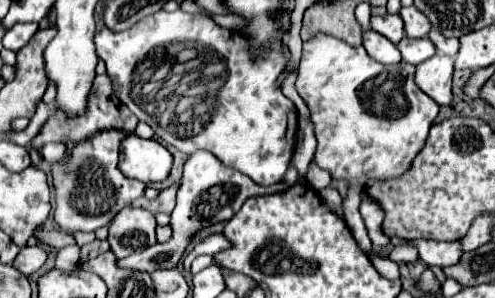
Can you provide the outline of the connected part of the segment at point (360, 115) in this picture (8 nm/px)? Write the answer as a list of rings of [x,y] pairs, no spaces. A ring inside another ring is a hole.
[[[315,35],[313,39],[303,41],[297,93],[309,107],[309,117],[317,137],[313,161],[331,171],[333,179],[349,181],[349,191],[343,199],[343,219],[359,247],[387,279],[399,277],[399,265],[391,259],[371,255],[371,239],[359,215],[359,203],[361,191],[369,179],[395,179],[411,167],[439,113],[439,105],[415,85],[413,75],[413,65],[381,65],[375,59],[369,59],[363,47],[351,47],[331,35]],[[393,91],[397,91],[397,109],[389,111],[387,105]]]

